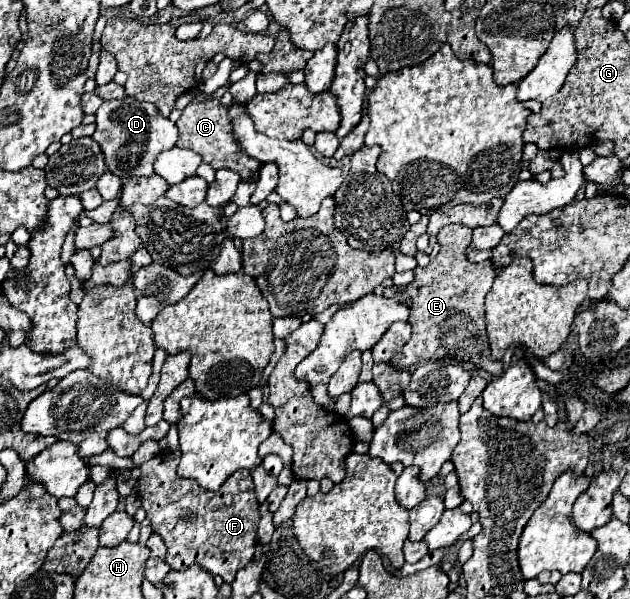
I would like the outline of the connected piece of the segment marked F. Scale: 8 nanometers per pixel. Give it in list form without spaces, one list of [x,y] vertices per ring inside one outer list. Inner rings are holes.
[[[180,451],[158,453],[140,465],[140,479],[136,487],[146,517],[152,521],[154,533],[158,533],[168,547],[166,563],[174,571],[200,565],[212,575],[220,575],[226,583],[232,583],[236,571],[250,563],[256,547],[254,537],[260,513],[256,511],[258,501],[250,471],[232,473],[218,491],[206,491],[196,481],[180,479],[176,475],[178,461]]]

